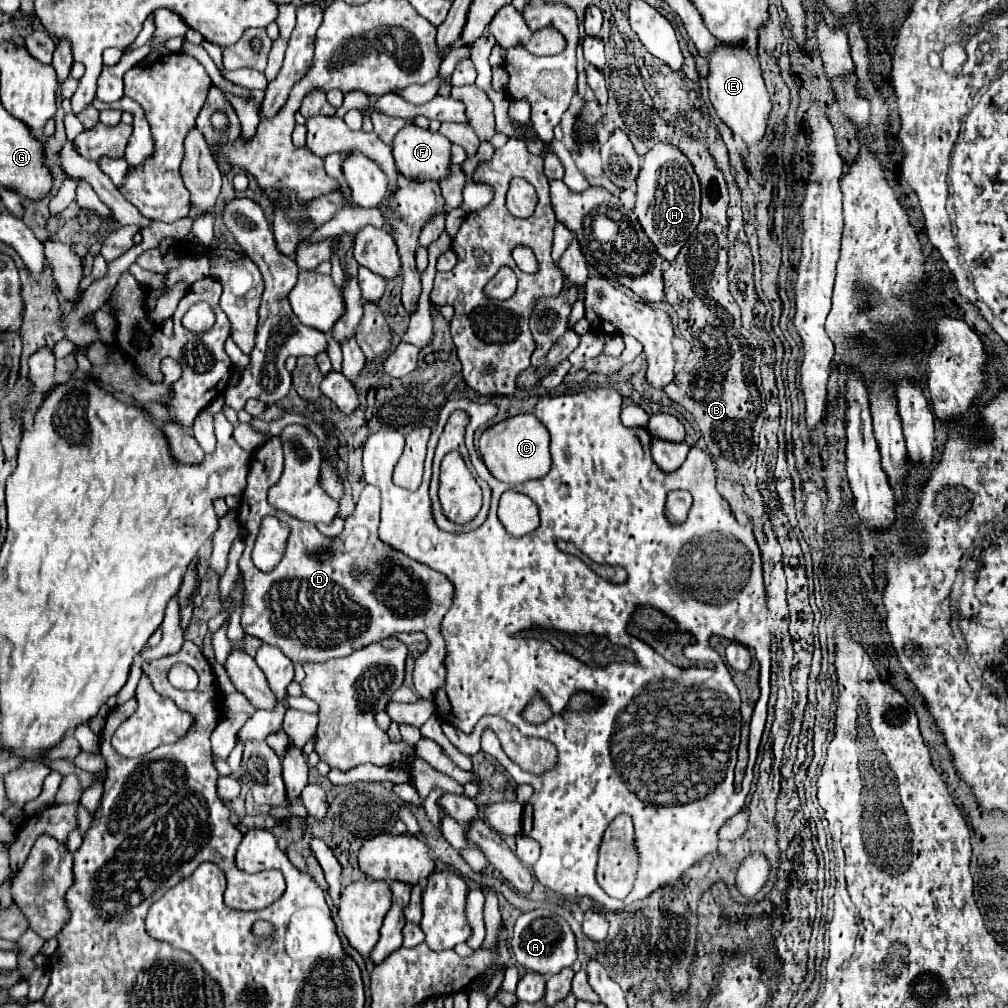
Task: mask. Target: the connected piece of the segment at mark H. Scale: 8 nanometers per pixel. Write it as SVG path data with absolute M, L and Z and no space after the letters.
M656 142L644 156L644 166L636 178L636 186L634 212L658 254L672 262L700 222L700 182L694 166L678 146L670 142Z

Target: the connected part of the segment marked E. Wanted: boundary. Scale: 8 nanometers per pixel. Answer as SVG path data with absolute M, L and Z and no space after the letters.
M718 44L718 50L714 50L710 58L710 102L716 108L720 120L746 144L756 146L764 140L768 116L772 110L772 100L768 96L768 90L764 86L764 78L760 72L760 66L752 60L746 46L722 46Z

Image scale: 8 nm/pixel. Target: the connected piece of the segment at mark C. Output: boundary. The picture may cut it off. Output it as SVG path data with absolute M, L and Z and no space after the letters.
M518 414L490 426L480 436L480 454L494 478L508 484L520 484L526 480L542 478L550 470L548 442L548 430L542 426L542 422L536 420L534 414Z

